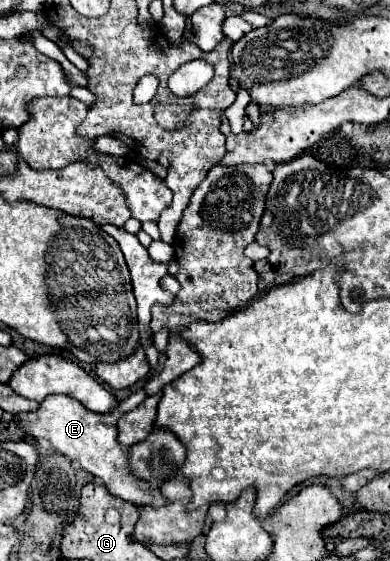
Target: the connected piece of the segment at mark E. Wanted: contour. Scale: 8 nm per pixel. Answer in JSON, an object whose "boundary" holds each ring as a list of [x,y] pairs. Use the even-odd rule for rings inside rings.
{"boundary":[[[140,389],[140,391],[132,393],[128,399],[124,399],[112,413],[102,415],[102,413],[88,411],[80,401],[76,401],[68,395],[52,395],[52,397],[46,397],[38,405],[36,411],[18,413],[16,421],[26,427],[26,433],[30,437],[46,439],[58,453],[62,453],[70,461],[78,461],[82,465],[82,469],[92,473],[94,477],[98,477],[112,495],[116,495],[124,501],[130,501],[134,505],[158,507],[158,505],[164,505],[166,499],[160,497],[160,491],[152,489],[150,483],[140,481],[134,475],[130,475],[130,471],[128,471],[128,451],[116,441],[118,419],[126,411],[136,409],[144,399],[146,399],[146,393],[144,393],[144,389]]]}

